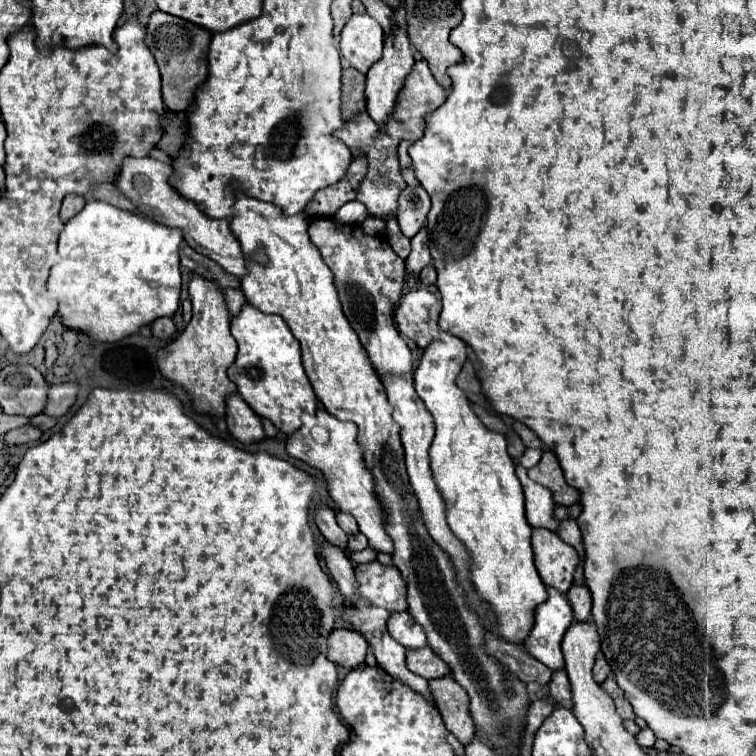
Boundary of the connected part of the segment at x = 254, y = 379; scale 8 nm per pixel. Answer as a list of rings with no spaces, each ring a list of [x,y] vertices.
[[[244,304],[240,314],[232,318],[232,336],[238,342],[238,356],[230,366],[230,380],[238,386],[238,394],[258,416],[268,418],[284,434],[294,434],[302,424],[300,416],[318,410],[318,398],[304,372],[300,344],[286,320]]]

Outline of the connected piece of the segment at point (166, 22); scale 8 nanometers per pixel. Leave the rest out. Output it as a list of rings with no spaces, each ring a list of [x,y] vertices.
[[[156,10],[150,16],[146,28],[146,44],[152,50],[160,74],[162,74],[162,96],[168,110],[184,112],[194,102],[196,90],[208,78],[208,48],[212,34],[206,28],[200,28],[188,20],[164,14]]]

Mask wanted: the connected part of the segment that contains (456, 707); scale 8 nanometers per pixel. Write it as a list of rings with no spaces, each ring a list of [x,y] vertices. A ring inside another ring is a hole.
[[[452,676],[430,680],[430,688],[436,696],[436,706],[448,732],[452,732],[464,746],[468,746],[476,736],[476,724],[468,710],[468,692]]]

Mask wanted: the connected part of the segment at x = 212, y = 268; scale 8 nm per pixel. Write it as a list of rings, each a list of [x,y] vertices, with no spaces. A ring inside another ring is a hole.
[[[186,242],[182,244],[182,250],[180,250],[180,262],[182,262],[182,266],[184,268],[188,268],[190,272],[196,272],[196,274],[202,274],[204,278],[212,278],[212,280],[216,280],[222,288],[240,288],[240,280],[238,278],[234,278],[232,274],[228,274],[228,272],[224,272],[214,260],[210,260],[208,256],[202,256],[202,254],[198,254],[196,250],[192,250]]]

